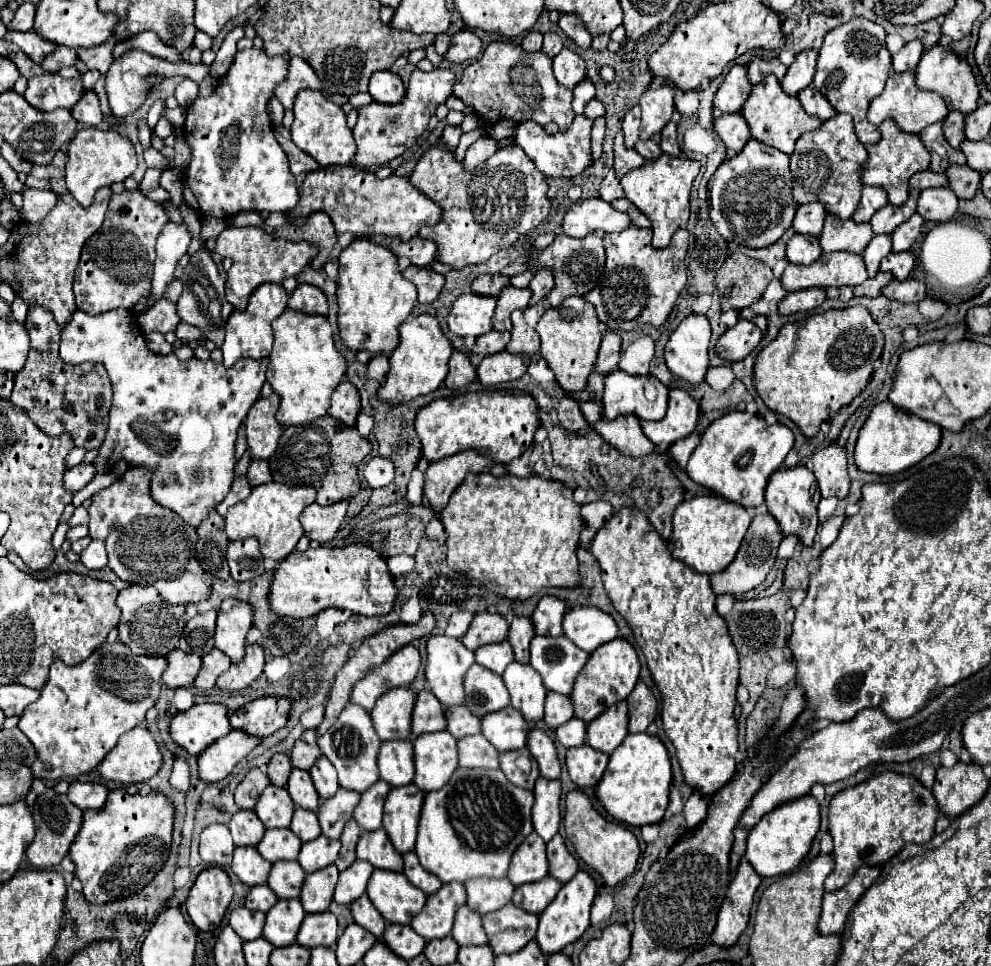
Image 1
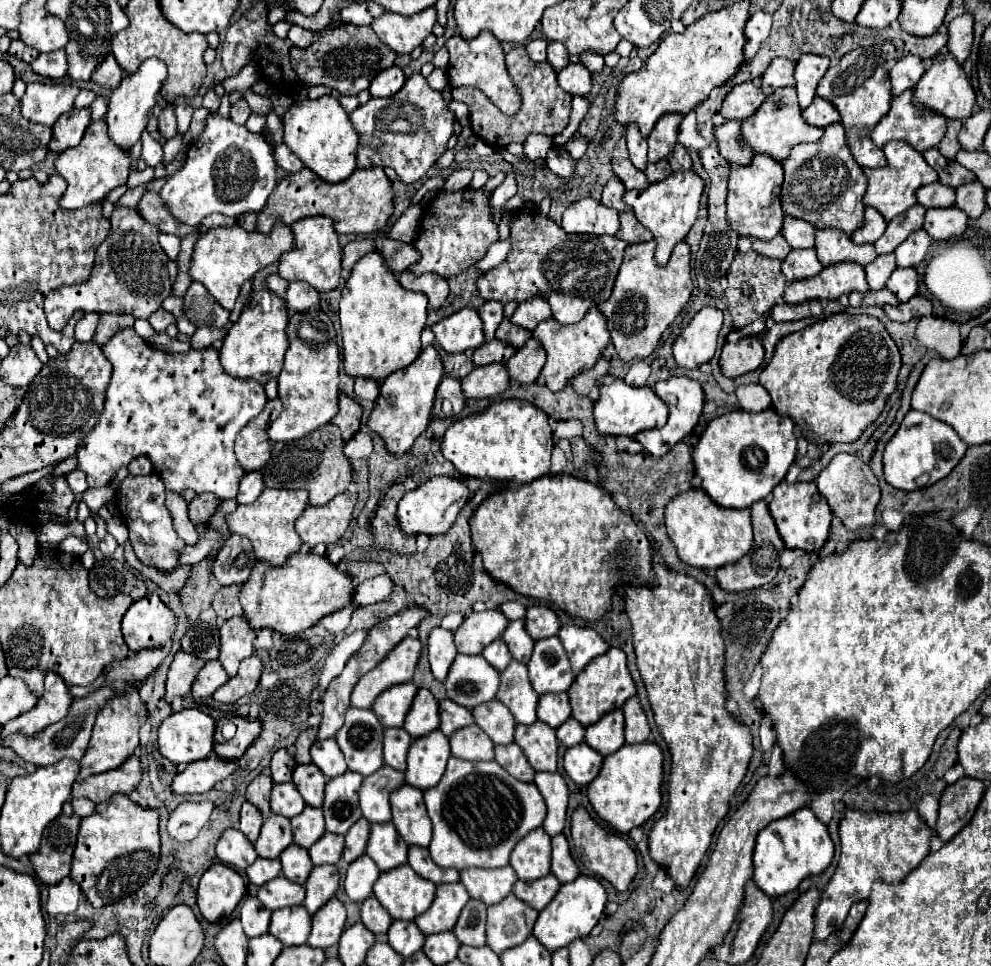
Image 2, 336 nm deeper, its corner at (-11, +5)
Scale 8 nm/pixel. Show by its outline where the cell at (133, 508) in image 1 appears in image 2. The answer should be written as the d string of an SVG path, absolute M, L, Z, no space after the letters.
M156 474L148 476L126 476L116 490L116 506L120 518L130 530L130 542L140 562L156 566L160 570L176 568L178 554L184 548L184 540L178 538L172 526L172 516L164 506L164 484Z

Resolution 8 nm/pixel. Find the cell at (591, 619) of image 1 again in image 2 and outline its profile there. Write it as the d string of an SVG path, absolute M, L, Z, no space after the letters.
M562 626L558 632L558 638L562 640L562 646L568 654L574 674L578 674L592 658L596 658L608 650L608 644L592 628Z

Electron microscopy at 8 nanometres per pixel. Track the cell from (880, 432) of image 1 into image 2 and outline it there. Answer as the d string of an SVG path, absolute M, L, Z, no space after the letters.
M910 410L906 414L902 426L894 434L894 438L886 444L886 450L884 450L886 482L898 490L910 492L910 490L924 488L924 484L920 484L920 478L924 474L928 474L926 486L932 486L954 470L954 466L962 460L966 448L968 446L960 440L960 436L948 424L944 424L924 412Z

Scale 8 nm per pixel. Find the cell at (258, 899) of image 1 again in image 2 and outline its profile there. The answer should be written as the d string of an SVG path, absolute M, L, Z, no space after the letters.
M280 874L276 880L270 880L268 884L258 888L258 900L270 910L298 906L304 900L304 886Z

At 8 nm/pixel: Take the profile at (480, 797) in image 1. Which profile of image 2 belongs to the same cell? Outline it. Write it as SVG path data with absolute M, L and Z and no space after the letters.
M450 756L448 768L434 788L424 790L424 802L434 826L434 836L428 846L432 860L440 864L442 868L500 868L506 866L510 860L510 852L518 844L520 838L524 838L530 830L542 826L546 818L546 804L540 796L536 784L532 782L520 782L514 776L510 776L496 760L490 762L476 762L476 760L460 760L456 756Z

